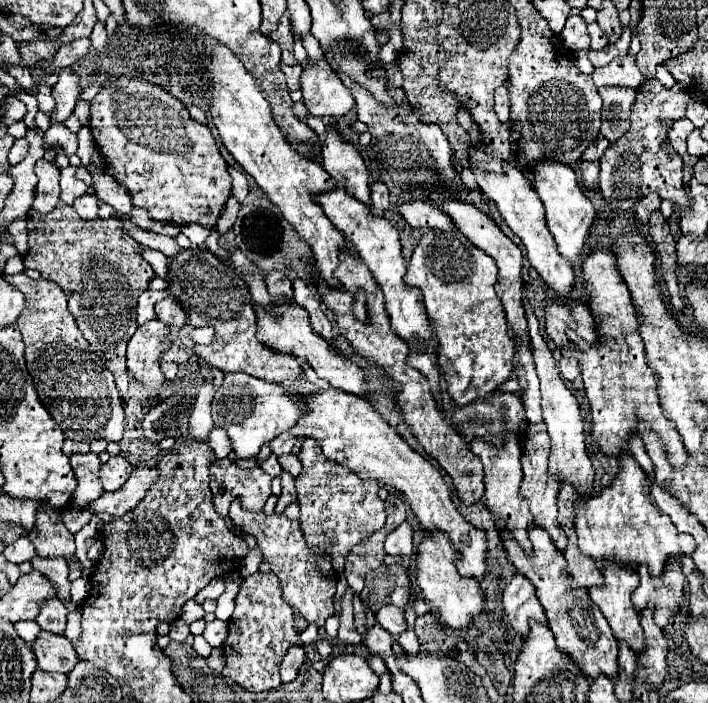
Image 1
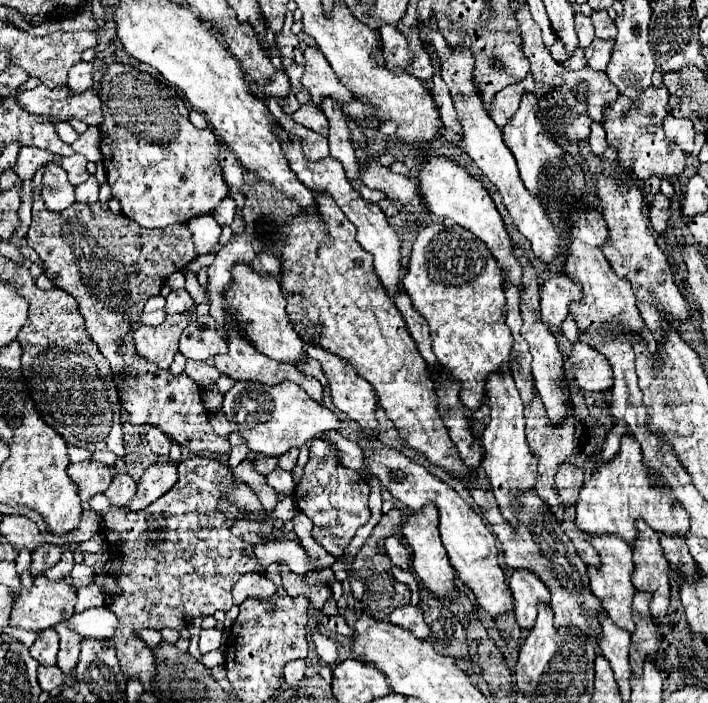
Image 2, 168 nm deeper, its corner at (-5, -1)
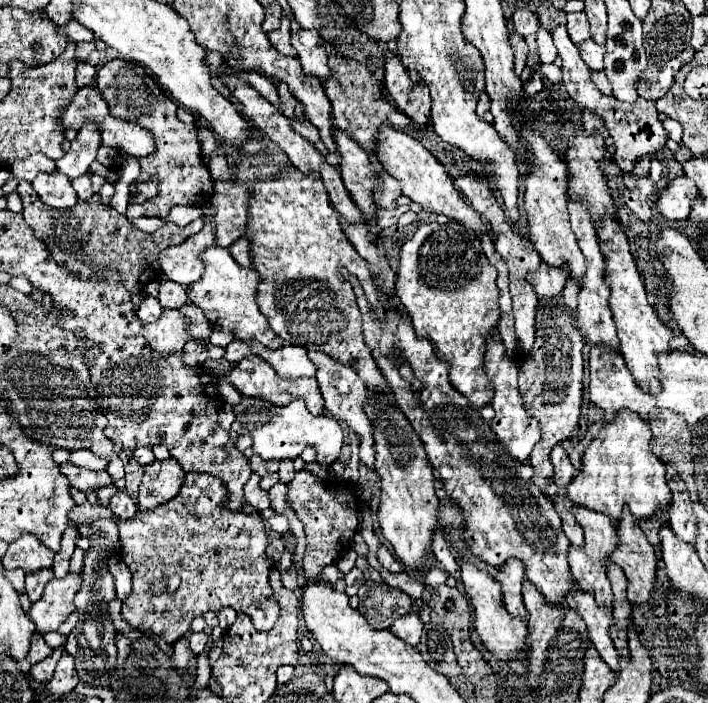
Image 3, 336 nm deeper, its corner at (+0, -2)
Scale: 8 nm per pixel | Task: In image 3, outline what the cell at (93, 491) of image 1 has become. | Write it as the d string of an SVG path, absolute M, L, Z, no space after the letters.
M63 463L61 465L61 473L69 479L71 487L89 493L89 491L97 491L99 487L107 487L111 485L111 477L107 471L87 471L81 467L75 467L71 463Z

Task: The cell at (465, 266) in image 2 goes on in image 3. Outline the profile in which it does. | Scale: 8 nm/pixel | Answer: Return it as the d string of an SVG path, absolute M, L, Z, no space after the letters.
M457 221L445 225L425 223L419 225L415 235L401 247L401 263L397 271L395 295L409 313L415 333L433 345L433 353L449 363L449 383L469 399L469 403L479 409L487 405L493 397L493 385L483 371L483 355L487 345L487 333L497 328L501 311L498 305L499 289L495 285L495 269L489 265L487 257L481 253L481 243L475 231L465 229Z

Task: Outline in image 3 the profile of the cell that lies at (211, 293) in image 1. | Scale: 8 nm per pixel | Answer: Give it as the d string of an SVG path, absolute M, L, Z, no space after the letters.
M247 357L245 361L239 361L229 373L227 373L227 381L245 397L259 397L263 401L269 401L273 405L287 405L297 397L305 399L305 405L309 409L309 413L313 415L321 415L325 411L325 403L319 391L319 385L315 379L297 379L297 381L285 381L279 379L277 373L273 373L273 367L257 357Z

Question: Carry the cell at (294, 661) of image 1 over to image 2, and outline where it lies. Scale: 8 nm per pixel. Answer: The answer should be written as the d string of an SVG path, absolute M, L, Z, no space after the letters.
M294 660L294 662L288 662L284 666L284 678L286 678L286 684L290 686L296 686L302 676L304 676L304 668L306 668L306 660Z

